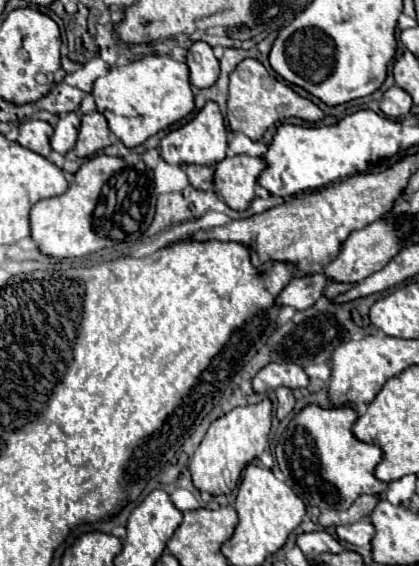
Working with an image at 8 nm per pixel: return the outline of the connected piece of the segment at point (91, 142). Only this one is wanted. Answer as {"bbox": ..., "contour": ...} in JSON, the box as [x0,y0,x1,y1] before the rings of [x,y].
{"bbox":[75,112,111,158],"contour":[[[99,112],[83,114],[79,138],[75,144],[75,154],[79,158],[89,158],[91,154],[95,154],[97,150],[101,150],[109,144],[111,144],[111,130],[107,126],[105,116],[101,116]]]}

